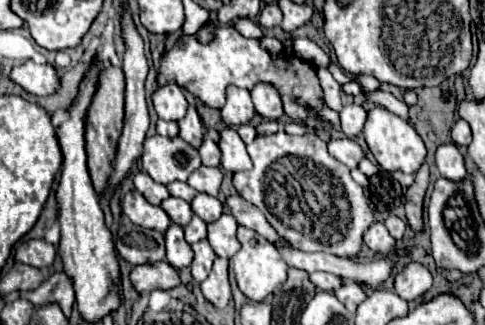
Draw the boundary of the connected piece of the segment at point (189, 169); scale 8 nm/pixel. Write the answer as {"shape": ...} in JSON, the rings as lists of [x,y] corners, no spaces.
{"shape":[[[152,136],[144,142],[142,166],[144,172],[160,184],[170,184],[174,180],[186,182],[188,176],[200,166],[200,154],[190,144],[178,138]]]}

